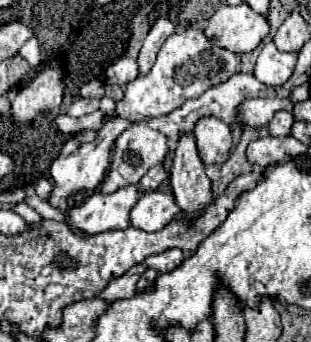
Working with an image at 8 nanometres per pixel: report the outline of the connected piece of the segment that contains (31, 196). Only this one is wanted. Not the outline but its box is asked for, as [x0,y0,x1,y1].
[25,184,145,234]

